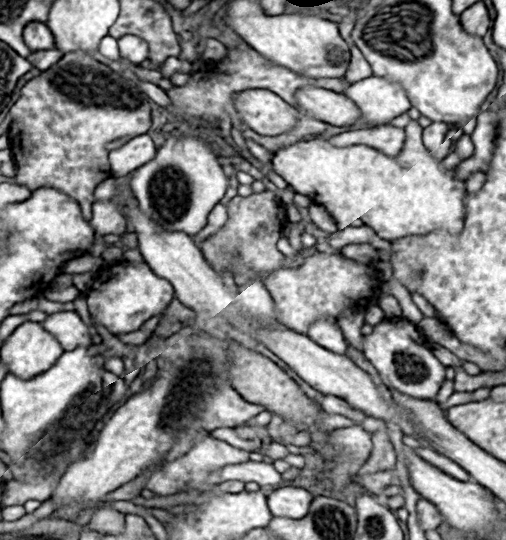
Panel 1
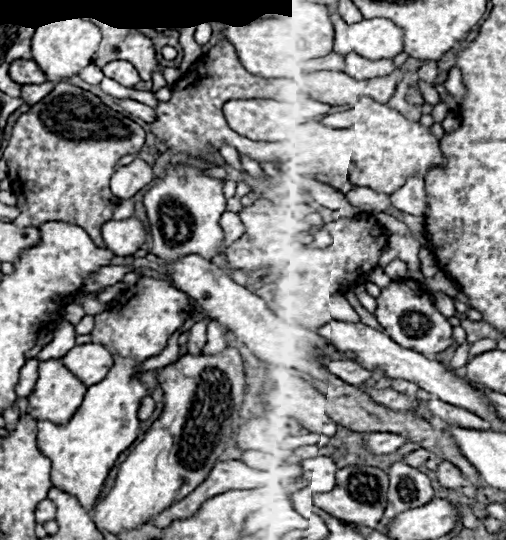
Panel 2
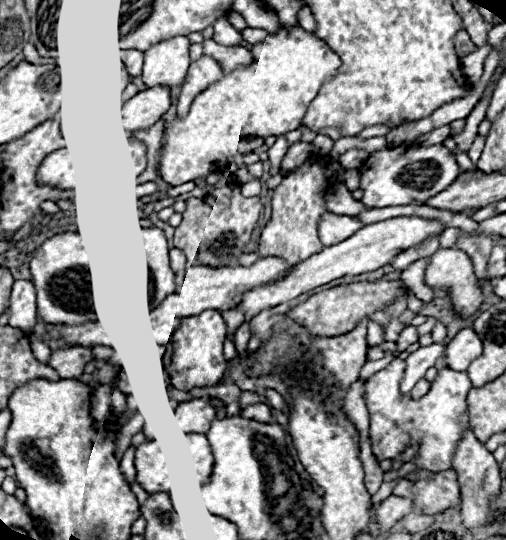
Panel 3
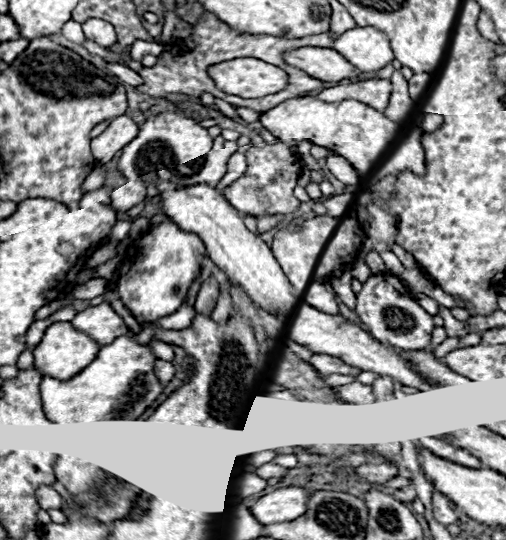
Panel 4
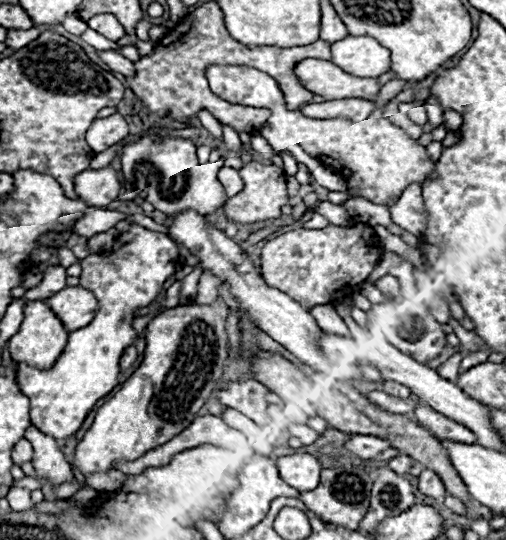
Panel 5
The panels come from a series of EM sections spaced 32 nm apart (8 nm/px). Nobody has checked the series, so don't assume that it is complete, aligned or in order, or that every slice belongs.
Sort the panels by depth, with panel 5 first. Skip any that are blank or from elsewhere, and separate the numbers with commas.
5, 2, 4, 1, 3

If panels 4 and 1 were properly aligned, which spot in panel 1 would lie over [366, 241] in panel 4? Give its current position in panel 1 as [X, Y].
[384, 287]

